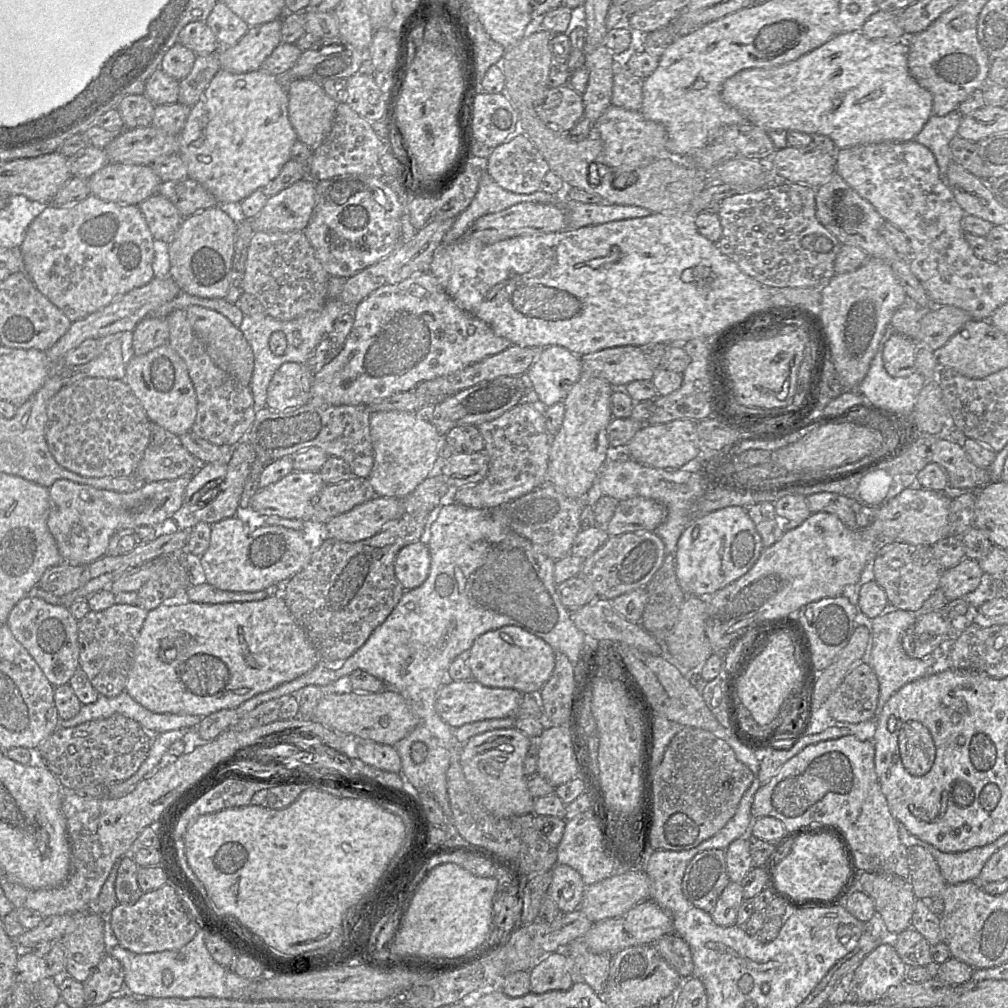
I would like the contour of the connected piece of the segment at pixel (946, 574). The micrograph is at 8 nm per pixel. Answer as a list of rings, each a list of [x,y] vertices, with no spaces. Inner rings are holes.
[[[965,557],[955,566],[943,570],[939,588],[948,600],[966,597],[978,587],[983,575],[979,562]]]

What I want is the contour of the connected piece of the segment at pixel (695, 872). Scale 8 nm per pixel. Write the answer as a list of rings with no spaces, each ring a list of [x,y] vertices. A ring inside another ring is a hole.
[[[709,849],[689,862],[682,879],[682,892],[694,906],[711,913],[729,882],[726,850]]]

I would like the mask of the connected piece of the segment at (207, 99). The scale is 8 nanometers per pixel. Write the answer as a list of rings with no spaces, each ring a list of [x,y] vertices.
[[[220,69],[189,112],[179,136],[179,155],[188,168],[188,178],[197,181],[216,199],[217,206],[238,206],[241,201],[274,180],[291,159],[297,135],[288,118],[288,93],[278,78],[261,69],[231,73]]]

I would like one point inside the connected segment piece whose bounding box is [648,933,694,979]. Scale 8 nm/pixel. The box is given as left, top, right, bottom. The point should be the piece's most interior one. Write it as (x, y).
(675, 951)

